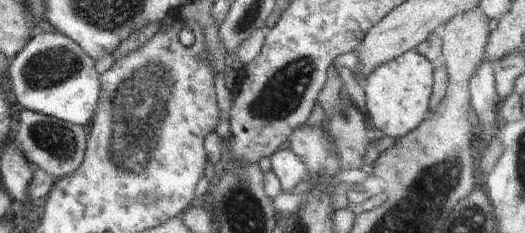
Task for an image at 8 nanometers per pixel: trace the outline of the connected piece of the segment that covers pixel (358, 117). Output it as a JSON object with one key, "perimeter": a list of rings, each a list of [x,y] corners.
{"perimeter":[[[331,64],[326,71],[327,77],[318,99],[325,110],[328,121],[325,123],[329,133],[335,138],[343,170],[360,169],[364,165],[364,157],[369,145],[369,127],[367,117],[350,101],[345,93],[345,85],[340,71]]]}

